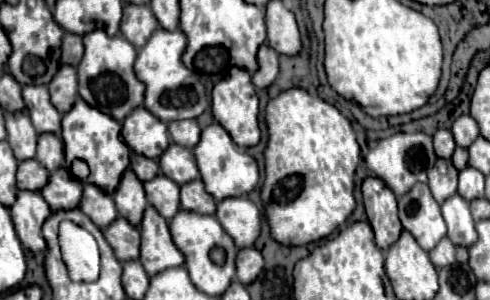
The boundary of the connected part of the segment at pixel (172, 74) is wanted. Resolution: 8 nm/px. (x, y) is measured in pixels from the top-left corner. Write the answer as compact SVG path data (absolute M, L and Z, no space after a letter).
M157 28L149 38L149 42L139 50L135 60L135 74L147 86L145 108L153 116L161 118L165 124L175 120L185 120L185 118L197 118L209 106L209 98L199 76L181 62L185 46L187 46L187 38L181 30L169 32Z

